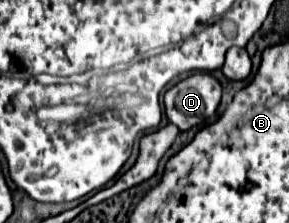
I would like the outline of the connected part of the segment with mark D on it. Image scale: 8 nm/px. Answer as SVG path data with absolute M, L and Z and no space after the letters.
M193 74L163 96L165 114L179 130L189 130L211 118L221 100L221 84L211 74Z

